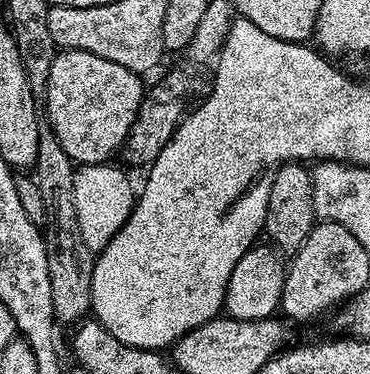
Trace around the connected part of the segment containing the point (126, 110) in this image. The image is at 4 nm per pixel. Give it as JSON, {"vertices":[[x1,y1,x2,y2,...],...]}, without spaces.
{"vertices":[[61,50,60,52,54,53,53,63,51,64,51,72,47,76,47,84,43,91,43,114,49,117,47,122,48,129,55,132,55,136,59,140,59,144,63,144,63,152,67,152,67,156,75,164,83,166,94,166,100,162,108,163,109,158,113,153,120,151,124,147,125,143,129,140,129,134,133,131,133,125,137,119,137,113,139,112,139,104,142,98,145,97,147,90,143,85,141,87,142,79,135,72,131,72,127,68,123,68,123,64,115,64,111,60,103,60,103,56,95,56,91,52,83,52,82,50]]}

